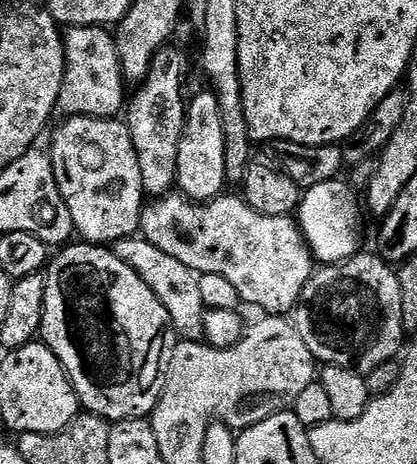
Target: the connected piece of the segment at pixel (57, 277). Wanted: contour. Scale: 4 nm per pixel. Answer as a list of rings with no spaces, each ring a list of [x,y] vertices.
[[[76,241],[60,253],[46,268],[46,305],[39,338],[64,366],[85,412],[107,419],[110,424],[123,419],[148,419],[164,392],[164,372],[174,346],[170,313],[146,281],[107,246]]]

